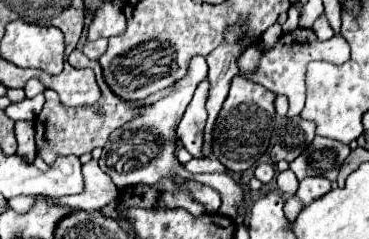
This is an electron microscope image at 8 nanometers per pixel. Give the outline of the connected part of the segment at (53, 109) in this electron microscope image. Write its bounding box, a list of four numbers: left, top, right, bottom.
[35,49,145,165]

